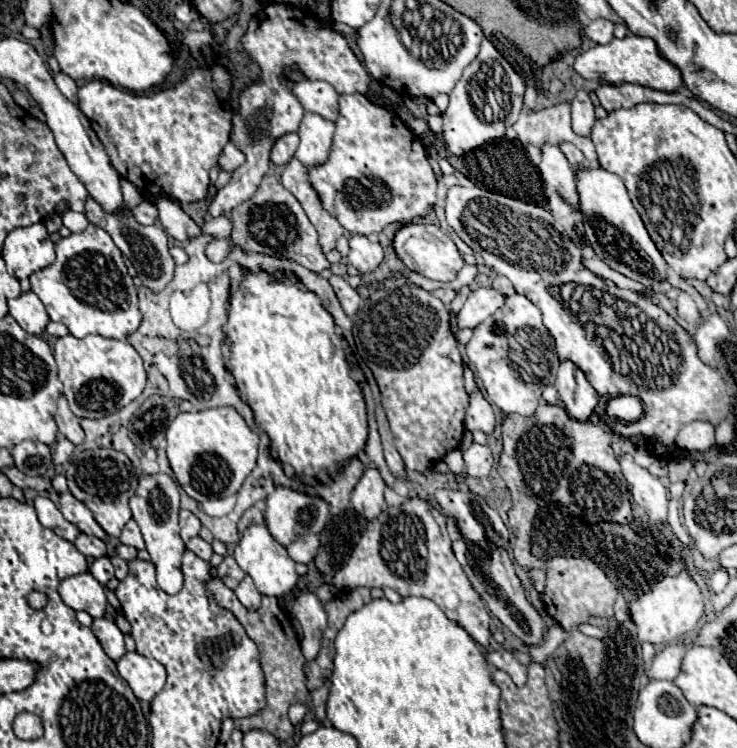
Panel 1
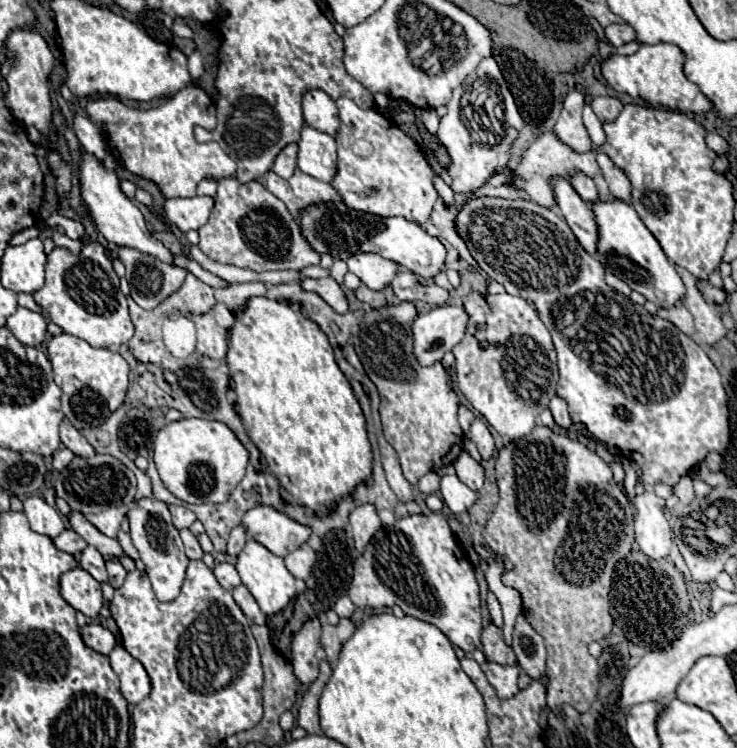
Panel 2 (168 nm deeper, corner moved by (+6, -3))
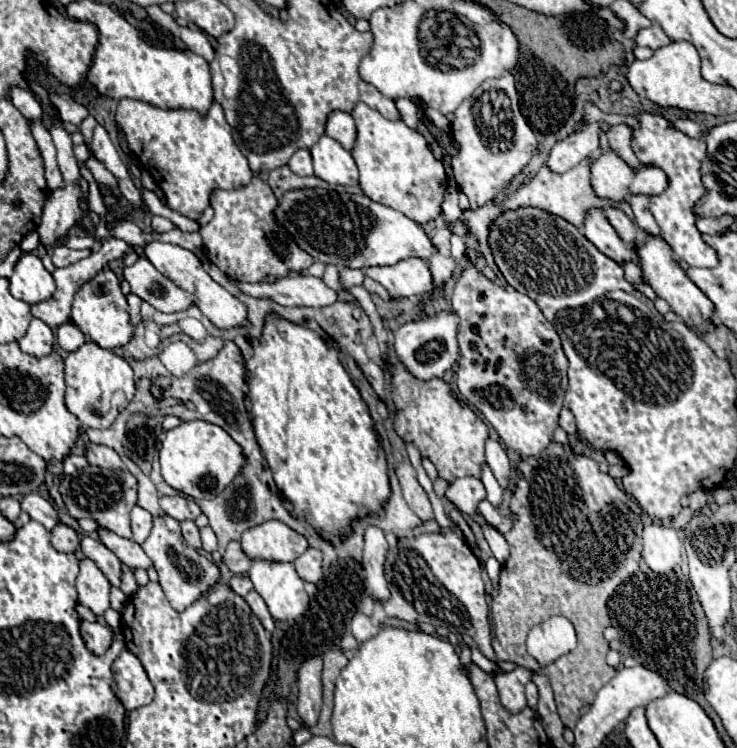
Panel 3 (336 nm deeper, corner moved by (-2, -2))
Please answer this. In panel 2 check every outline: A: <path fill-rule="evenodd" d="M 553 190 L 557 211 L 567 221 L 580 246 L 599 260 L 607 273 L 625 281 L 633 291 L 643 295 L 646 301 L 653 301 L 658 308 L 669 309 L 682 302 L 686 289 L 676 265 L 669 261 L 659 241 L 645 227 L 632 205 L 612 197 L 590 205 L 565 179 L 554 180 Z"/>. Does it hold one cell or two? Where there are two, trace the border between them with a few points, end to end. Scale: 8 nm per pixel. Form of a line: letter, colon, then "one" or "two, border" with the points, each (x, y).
A: two, border (591, 205), (590, 209), (594, 215), (596, 226), (595, 256)

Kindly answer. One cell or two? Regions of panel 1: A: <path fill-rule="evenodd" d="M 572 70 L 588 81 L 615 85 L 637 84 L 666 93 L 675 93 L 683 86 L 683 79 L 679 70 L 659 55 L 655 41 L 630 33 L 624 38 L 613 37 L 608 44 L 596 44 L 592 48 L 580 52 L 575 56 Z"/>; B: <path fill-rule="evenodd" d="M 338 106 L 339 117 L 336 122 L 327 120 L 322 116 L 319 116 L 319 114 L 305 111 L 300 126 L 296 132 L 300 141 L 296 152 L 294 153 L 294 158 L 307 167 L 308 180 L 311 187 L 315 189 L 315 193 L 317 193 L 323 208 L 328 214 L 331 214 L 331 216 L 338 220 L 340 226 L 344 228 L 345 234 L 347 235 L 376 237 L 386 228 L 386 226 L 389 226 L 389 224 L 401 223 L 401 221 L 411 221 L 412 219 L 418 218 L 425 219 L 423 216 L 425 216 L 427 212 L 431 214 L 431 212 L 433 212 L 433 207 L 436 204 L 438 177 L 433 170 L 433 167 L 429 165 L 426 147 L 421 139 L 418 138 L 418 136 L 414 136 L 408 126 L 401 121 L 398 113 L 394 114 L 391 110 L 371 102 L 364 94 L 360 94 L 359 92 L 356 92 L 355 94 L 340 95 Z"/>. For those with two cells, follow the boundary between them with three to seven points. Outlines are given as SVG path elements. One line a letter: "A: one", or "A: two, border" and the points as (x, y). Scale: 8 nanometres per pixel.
A: one
B: two, border (335, 122), (330, 150), (326, 158), (317, 165), (307, 167)

